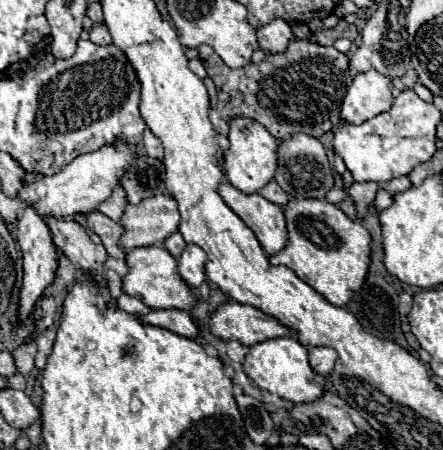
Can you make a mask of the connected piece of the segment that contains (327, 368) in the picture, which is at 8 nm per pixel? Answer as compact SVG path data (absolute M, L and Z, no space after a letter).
M308 347L310 353L310 365L316 373L328 375L334 369L336 351L332 347Z

